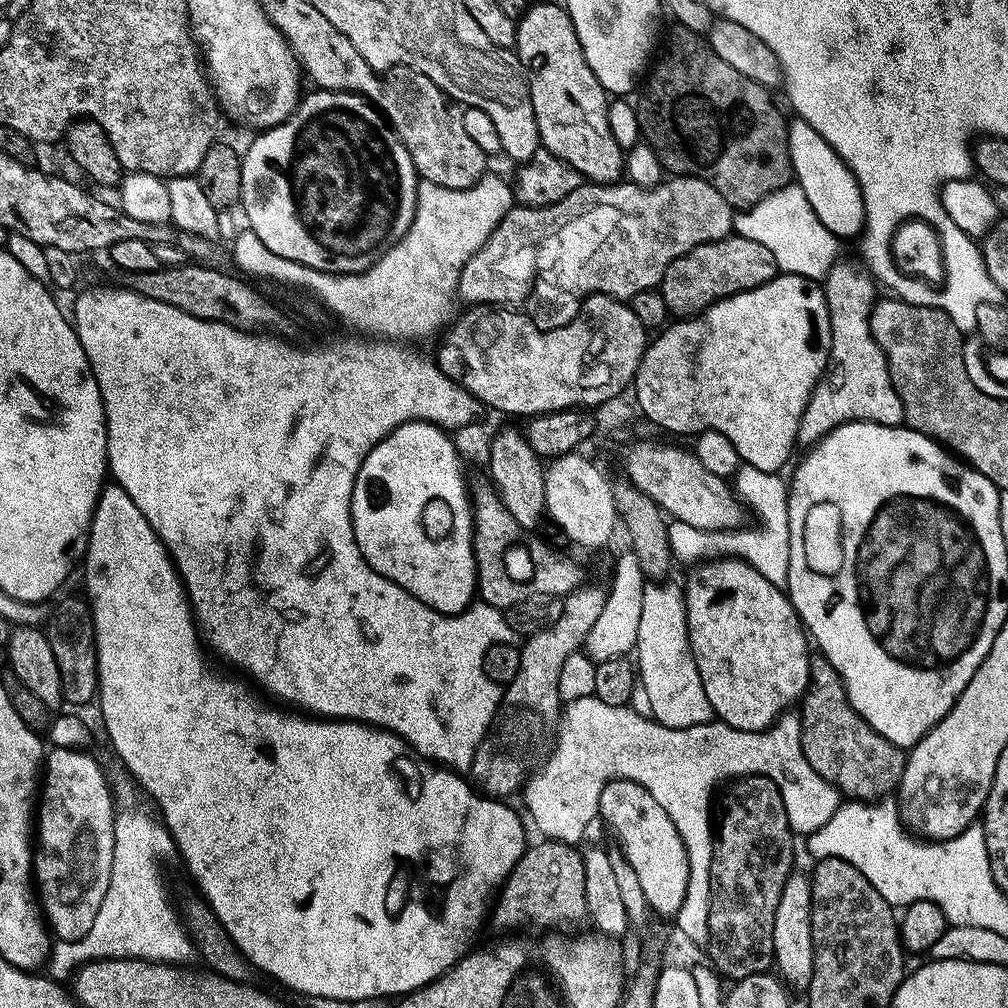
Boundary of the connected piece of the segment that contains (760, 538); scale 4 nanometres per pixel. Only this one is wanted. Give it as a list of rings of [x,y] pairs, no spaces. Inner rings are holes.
[[[741,463],[734,473],[734,491],[745,505],[756,511],[760,519],[757,528],[729,528],[726,532],[711,532],[690,526],[681,520],[672,520],[668,525],[668,537],[672,555],[677,561],[708,562],[713,558],[735,558],[745,560],[766,582],[782,589],[788,587],[790,570],[790,522],[788,521],[788,486],[780,472],[758,470],[754,466]]]

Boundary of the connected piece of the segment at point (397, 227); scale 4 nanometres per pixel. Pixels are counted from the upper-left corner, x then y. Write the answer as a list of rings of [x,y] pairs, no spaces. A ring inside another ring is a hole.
[[[312,90],[287,120],[263,129],[257,136],[242,152],[240,204],[247,227],[262,238],[266,250],[274,250],[293,265],[300,264],[301,269],[355,274],[375,264],[385,249],[410,230],[416,217],[416,167],[392,125],[364,97],[352,92]]]

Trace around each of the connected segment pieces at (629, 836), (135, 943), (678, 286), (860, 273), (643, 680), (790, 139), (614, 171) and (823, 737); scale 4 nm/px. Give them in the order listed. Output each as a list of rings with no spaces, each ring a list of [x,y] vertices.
[[[612,780],[599,795],[599,819],[612,828],[622,842],[621,853],[640,878],[645,900],[655,915],[675,917],[685,901],[689,881],[689,859],[685,844],[666,814],[650,792],[632,780]]]
[[[131,783],[128,784],[120,784],[117,787],[115,785],[114,788],[114,808],[116,811],[114,815],[114,858],[112,859],[112,873],[110,874],[110,882],[108,883],[108,889],[106,890],[106,898],[102,898],[102,906],[98,906],[98,918],[94,918],[94,926],[90,926],[88,934],[83,935],[80,939],[55,941],[53,943],[49,953],[48,967],[50,966],[53,976],[56,978],[65,978],[65,980],[69,979],[71,974],[79,968],[80,965],[97,959],[155,960],[161,964],[175,964],[177,966],[188,962],[184,960],[188,960],[190,958],[193,959],[194,945],[192,943],[192,938],[188,935],[188,930],[184,926],[184,921],[180,919],[179,911],[174,907],[174,904],[171,904],[171,902],[168,901],[168,892],[164,889],[163,884],[164,872],[160,869],[160,863],[162,863],[168,855],[173,855],[174,845],[172,843],[172,835],[168,833],[167,828],[164,827],[163,823],[161,823],[153,813],[152,817],[151,814],[144,809],[145,801],[142,799],[141,793],[137,791]]]
[[[733,234],[694,246],[694,250],[682,254],[682,258],[674,258],[674,262],[666,266],[666,274],[662,274],[658,290],[673,317],[691,318],[706,311],[711,304],[725,300],[727,296],[749,292],[770,282],[777,274],[774,254],[770,254],[762,242]]]
[[[837,262],[824,277],[822,287],[830,314],[830,354],[820,381],[810,394],[810,402],[806,402],[802,422],[798,422],[796,442],[800,446],[817,444],[838,426],[855,420],[897,426],[904,424],[902,398],[898,398],[890,382],[884,352],[878,342],[874,342],[874,334],[870,330],[870,314],[878,299],[877,281],[863,263]]]
[[[670,581],[644,585],[635,647],[640,668],[639,683],[649,695],[652,716],[657,723],[668,728],[689,728],[709,723],[714,713],[702,687],[701,675],[698,674],[689,644],[683,587]]]
[[[793,117],[788,123],[787,149],[790,150],[793,177],[806,194],[815,216],[837,238],[857,237],[863,231],[865,200],[853,172],[826,140],[800,117]]]
[[[533,3],[532,7],[523,9],[516,25],[516,56],[524,67],[530,86],[530,102],[534,102],[534,118],[538,122],[540,143],[550,154],[554,154],[566,162],[585,181],[594,184],[615,184],[625,175],[625,149],[620,148],[610,132],[607,110],[610,103],[609,93],[604,91],[598,82],[594,70],[590,70],[590,62],[586,62],[586,54],[582,50],[582,42],[578,42],[578,34],[574,30],[574,22],[570,18],[567,7],[560,4]]]
[[[822,654],[809,657],[809,686],[801,697],[800,737],[810,766],[847,799],[874,802],[895,791],[904,773],[907,755],[882,738],[849,702],[840,675]]]

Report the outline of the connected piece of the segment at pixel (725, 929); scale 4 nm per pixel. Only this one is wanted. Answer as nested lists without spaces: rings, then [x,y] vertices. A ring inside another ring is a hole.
[[[742,776],[729,783],[723,791],[719,793],[718,811],[714,816],[716,825],[712,837],[710,862],[710,918],[706,951],[709,956],[707,959],[721,977],[728,979],[729,976],[729,981],[735,982],[742,978],[750,978],[750,974],[762,974],[773,967],[774,918],[783,887],[794,872],[792,867],[794,833],[792,824],[788,821],[786,806],[782,802],[782,794],[770,778]]]

